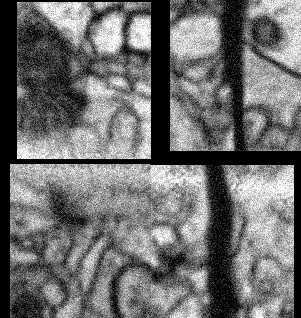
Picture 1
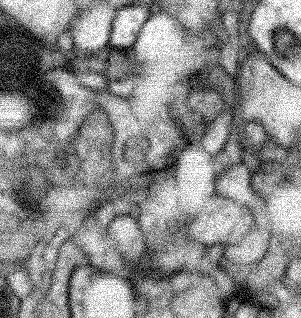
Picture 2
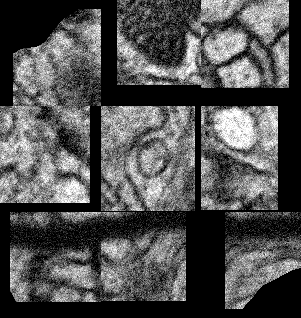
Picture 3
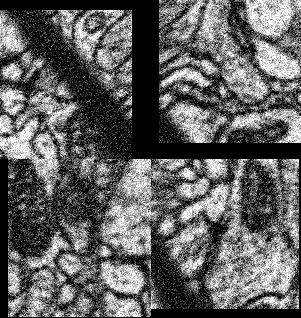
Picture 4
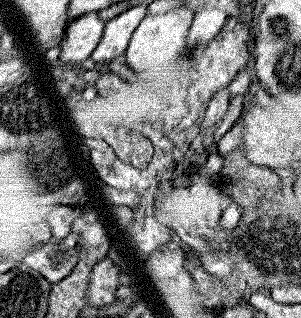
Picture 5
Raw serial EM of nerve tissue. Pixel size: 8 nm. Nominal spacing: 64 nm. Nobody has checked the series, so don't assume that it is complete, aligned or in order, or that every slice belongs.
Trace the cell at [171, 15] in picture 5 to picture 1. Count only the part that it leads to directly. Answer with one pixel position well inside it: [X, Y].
[196, 40]

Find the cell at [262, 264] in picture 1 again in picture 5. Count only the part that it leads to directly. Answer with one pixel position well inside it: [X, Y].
[283, 295]

